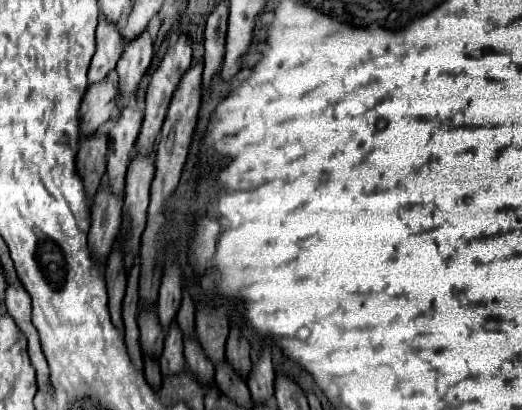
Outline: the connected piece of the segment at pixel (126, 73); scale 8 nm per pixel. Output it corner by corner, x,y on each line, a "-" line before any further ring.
145,30
135,40
127,44
127,48
121,54
121,60
117,62
119,72
119,88
121,96
135,92
141,76
147,72
149,64
153,60
153,38

